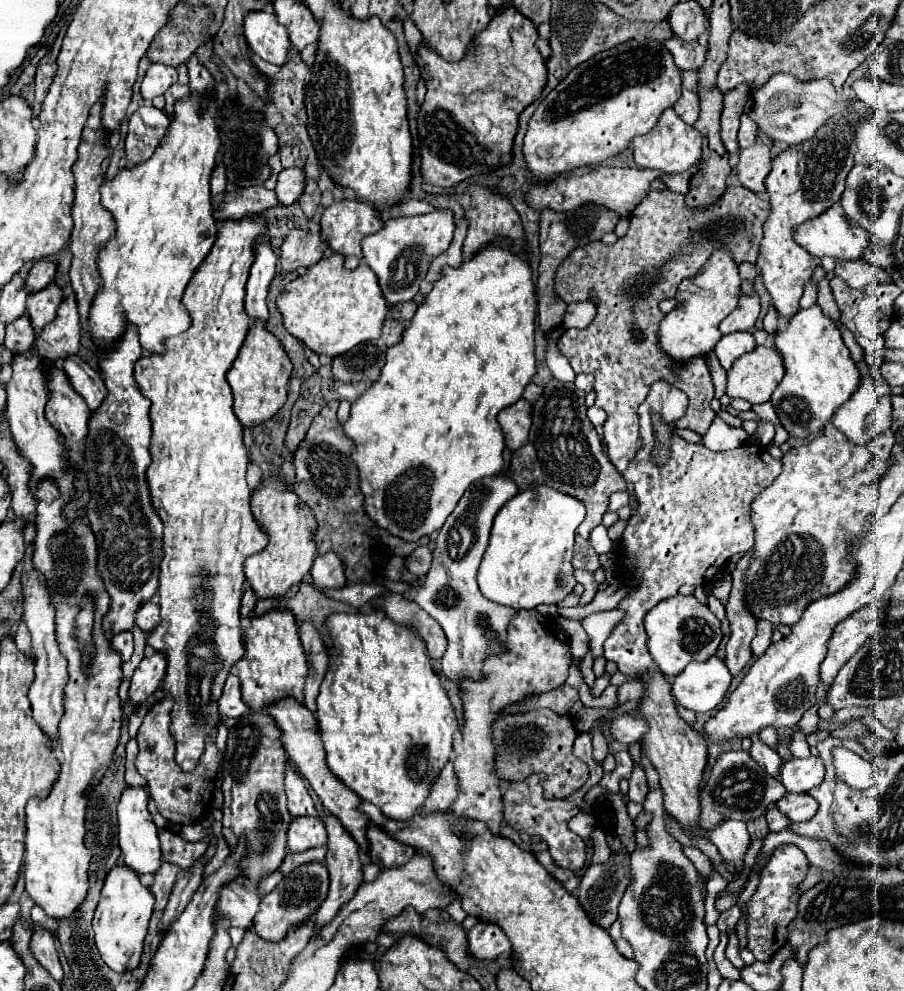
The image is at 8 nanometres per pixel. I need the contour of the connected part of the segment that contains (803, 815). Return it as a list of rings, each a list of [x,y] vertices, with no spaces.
[[[786,793],[776,807],[792,821],[808,821],[818,811],[818,803],[812,801],[808,793]]]

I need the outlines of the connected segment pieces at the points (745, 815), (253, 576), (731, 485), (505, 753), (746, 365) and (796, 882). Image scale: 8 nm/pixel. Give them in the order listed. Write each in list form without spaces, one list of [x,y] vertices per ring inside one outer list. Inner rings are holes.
[[[726,751],[714,763],[706,785],[700,789],[700,827],[712,829],[724,819],[752,821],[766,813],[770,803],[776,803],[786,793],[784,785],[770,777],[764,767],[750,759],[748,751]]]
[[[278,473],[264,479],[252,493],[252,513],[268,533],[270,543],[264,551],[244,561],[246,583],[254,589],[258,599],[282,597],[290,591],[292,585],[300,585],[302,577],[310,573],[312,559],[316,555],[316,545],[312,539],[316,531],[316,519],[312,519],[312,511],[308,511],[304,503],[300,503],[298,495],[294,491],[288,491],[288,485]]]
[[[656,381],[650,387],[650,395],[638,408],[644,445],[624,471],[624,479],[634,485],[638,511],[628,521],[622,549],[626,557],[634,559],[630,573],[636,573],[640,583],[632,587],[630,597],[618,605],[618,609],[626,611],[626,617],[606,639],[604,657],[614,659],[618,669],[630,679],[648,673],[654,667],[646,647],[648,637],[644,631],[644,615],[662,599],[676,595],[682,585],[704,585],[712,581],[732,555],[744,555],[752,549],[754,527],[750,523],[750,503],[782,471],[782,463],[766,449],[762,451],[742,445],[734,451],[714,453],[702,443],[692,445],[678,435],[672,435],[670,459],[663,465],[656,464],[652,459],[652,413],[658,413],[664,423],[674,423],[682,417],[686,407],[688,397],[680,389],[664,381]]]
[[[534,709],[522,715],[506,715],[494,723],[494,743],[498,749],[496,771],[506,781],[522,781],[532,773],[554,775],[554,797],[566,799],[576,793],[586,779],[588,767],[572,755],[572,743],[576,739],[574,723],[568,717],[560,717],[550,709]]]
[[[756,347],[736,359],[726,373],[726,395],[746,399],[750,405],[770,401],[772,391],[784,375],[782,359],[772,347]]]
[[[782,845],[782,847],[774,849],[770,863],[760,871],[760,883],[758,883],[754,895],[750,897],[750,901],[746,903],[748,949],[758,961],[768,963],[774,957],[774,953],[780,947],[784,947],[786,937],[788,937],[788,925],[796,917],[796,903],[802,895],[800,883],[804,881],[808,867],[810,867],[810,863],[798,847]]]

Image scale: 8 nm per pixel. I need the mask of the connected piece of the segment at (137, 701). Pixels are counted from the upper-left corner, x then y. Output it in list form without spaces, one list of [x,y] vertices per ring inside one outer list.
[[[154,653],[140,661],[128,689],[128,699],[122,705],[122,717],[128,717],[136,707],[140,707],[146,701],[148,695],[152,695],[160,687],[164,673],[166,673],[164,655]]]

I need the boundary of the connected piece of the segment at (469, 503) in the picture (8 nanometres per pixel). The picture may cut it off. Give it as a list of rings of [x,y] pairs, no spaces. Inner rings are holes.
[[[508,475],[484,477],[464,493],[464,499],[456,505],[454,513],[446,519],[444,527],[436,537],[432,551],[432,565],[426,579],[418,589],[412,589],[412,601],[416,601],[428,615],[432,615],[448,637],[446,653],[442,655],[442,673],[456,685],[464,679],[480,681],[482,663],[494,651],[498,653],[506,643],[506,627],[516,615],[514,609],[490,603],[478,589],[476,573],[482,555],[488,547],[492,521],[500,507],[518,493],[516,483]]]

